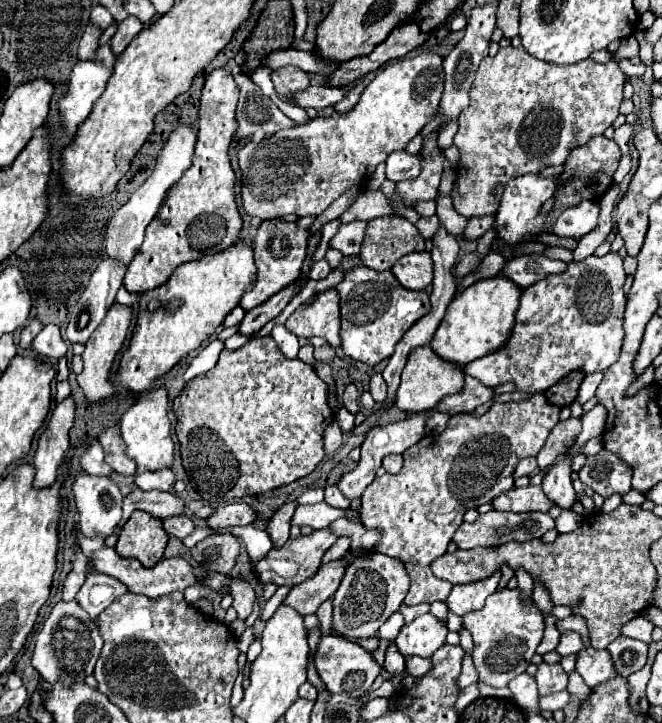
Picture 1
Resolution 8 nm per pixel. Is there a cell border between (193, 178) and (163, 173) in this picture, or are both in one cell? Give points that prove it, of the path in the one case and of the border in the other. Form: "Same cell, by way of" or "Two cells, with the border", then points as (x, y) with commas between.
Two cells, with the border (148, 226), (160, 211), (167, 193), (171, 191), (171, 187), (180, 180), (184, 172), (192, 165), (194, 148), (197, 142), (197, 131), (195, 128)

